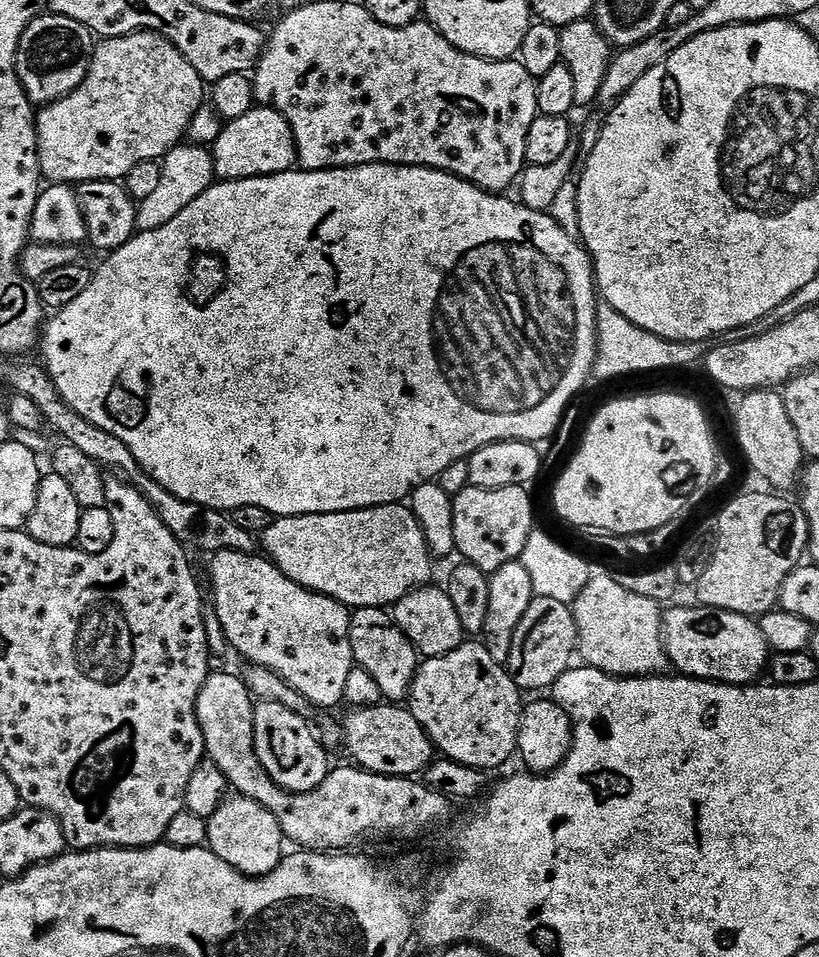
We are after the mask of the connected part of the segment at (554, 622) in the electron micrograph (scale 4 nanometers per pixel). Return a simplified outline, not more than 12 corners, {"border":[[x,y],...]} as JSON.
{"border":[[533,595],[510,642],[508,676],[525,693],[573,667],[576,619]]}

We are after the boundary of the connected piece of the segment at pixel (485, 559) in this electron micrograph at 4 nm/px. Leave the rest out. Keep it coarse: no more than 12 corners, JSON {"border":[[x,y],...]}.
{"border":[[462,489],[456,552],[491,574],[530,537],[529,490]]}

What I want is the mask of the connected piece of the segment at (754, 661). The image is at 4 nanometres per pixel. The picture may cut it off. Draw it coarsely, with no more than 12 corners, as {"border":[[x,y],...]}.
{"border":[[663,613],[679,675],[754,684],[770,649],[751,616]]}

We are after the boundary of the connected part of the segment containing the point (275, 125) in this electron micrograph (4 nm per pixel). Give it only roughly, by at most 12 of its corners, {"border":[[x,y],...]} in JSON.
{"border":[[270,106],[227,121],[217,181],[291,172],[294,134]]}

